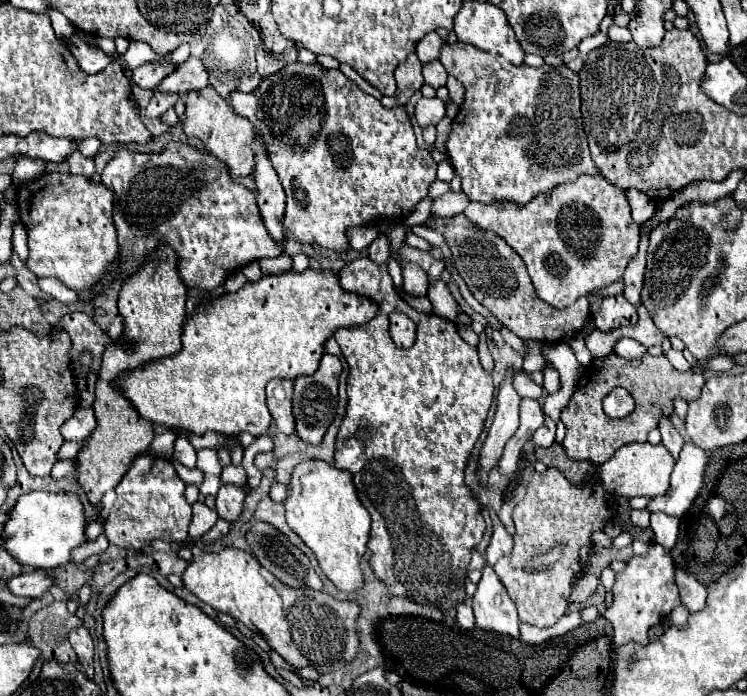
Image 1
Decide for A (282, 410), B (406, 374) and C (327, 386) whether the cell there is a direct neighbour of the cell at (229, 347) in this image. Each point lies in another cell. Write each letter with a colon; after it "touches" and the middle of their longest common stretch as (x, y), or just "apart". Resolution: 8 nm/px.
A: touches (266, 395)
B: touches (361, 295)
C: touches (313, 372)

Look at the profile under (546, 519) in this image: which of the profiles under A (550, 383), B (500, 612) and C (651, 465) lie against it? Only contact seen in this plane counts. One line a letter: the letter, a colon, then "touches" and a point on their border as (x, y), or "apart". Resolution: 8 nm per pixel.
A: apart
B: touches (507, 593)
C: touches (604, 487)

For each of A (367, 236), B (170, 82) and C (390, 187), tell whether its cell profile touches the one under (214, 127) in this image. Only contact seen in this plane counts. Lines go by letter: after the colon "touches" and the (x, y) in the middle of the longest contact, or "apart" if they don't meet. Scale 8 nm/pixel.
A: apart
B: touches (196, 90)
C: touches (242, 116)

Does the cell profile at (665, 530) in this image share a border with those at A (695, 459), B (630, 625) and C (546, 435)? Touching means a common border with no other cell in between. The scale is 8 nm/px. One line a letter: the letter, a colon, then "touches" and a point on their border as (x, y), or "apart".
A: touches (666, 513)
B: touches (662, 545)
C: apart

